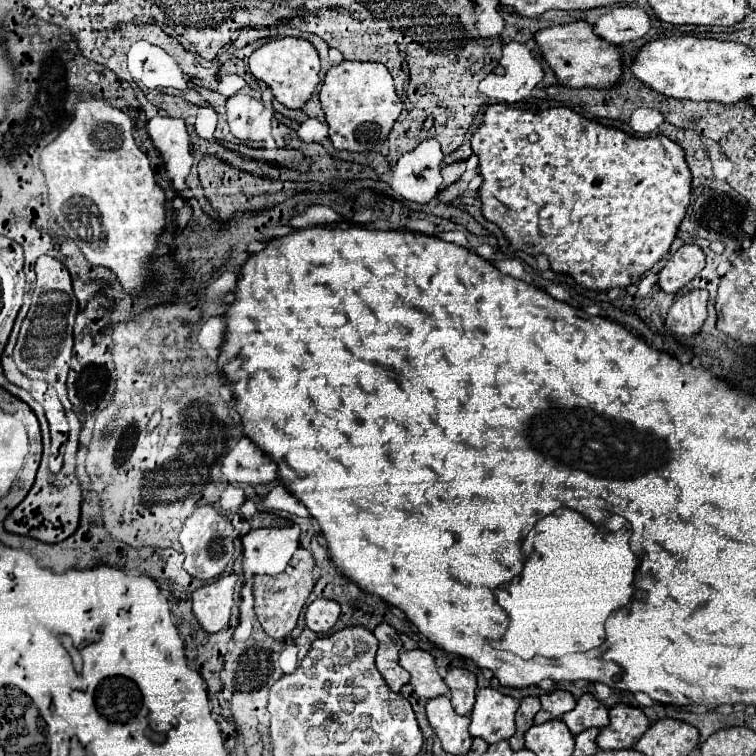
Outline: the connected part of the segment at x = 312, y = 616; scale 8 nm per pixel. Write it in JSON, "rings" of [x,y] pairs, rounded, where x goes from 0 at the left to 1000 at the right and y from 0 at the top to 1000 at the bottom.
{"rings":[[[417,792],[403,806],[403,824],[417,837],[433,837],[448,819],[448,800],[438,792]]]}

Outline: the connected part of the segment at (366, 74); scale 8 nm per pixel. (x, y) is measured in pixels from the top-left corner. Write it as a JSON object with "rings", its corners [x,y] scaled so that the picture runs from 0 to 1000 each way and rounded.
{"rings":[[[451,81],[433,94],[422,131],[433,155],[440,194],[459,200],[485,200],[499,189],[507,189],[533,147],[533,134],[522,123],[520,102],[504,83]]]}

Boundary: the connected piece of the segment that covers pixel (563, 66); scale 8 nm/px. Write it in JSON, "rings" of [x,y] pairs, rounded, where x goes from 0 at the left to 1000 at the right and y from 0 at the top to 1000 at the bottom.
{"rings":[[[758,28],[747,33],[731,33],[708,44],[716,75],[724,81],[737,102],[739,112],[747,115],[806,115],[821,102],[821,73],[813,60],[792,52],[784,36],[774,28]]]}

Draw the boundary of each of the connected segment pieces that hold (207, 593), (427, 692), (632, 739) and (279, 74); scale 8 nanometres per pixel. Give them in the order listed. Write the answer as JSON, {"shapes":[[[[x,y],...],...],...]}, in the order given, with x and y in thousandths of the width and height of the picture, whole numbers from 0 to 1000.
{"shapes":[[[[306,758],[300,763],[290,763],[276,774],[263,776],[255,784],[255,811],[274,837],[287,837],[300,829],[308,800],[311,769],[313,763]]],[[[560,858],[533,861],[528,877],[536,888],[541,888],[541,893],[544,893],[541,903],[546,906],[549,919],[554,919],[560,925],[591,919],[594,909],[586,901],[586,896],[581,893],[575,872],[567,861],[560,861]]],[[[819,930],[806,940],[808,956],[795,964],[790,975],[792,991],[832,991],[837,988],[851,967],[858,962],[858,951],[845,935]]],[[[374,49],[361,52],[332,70],[329,91],[337,104],[356,112],[364,131],[382,144],[398,144],[414,126],[422,112],[422,73],[414,57],[398,49]]]]}

